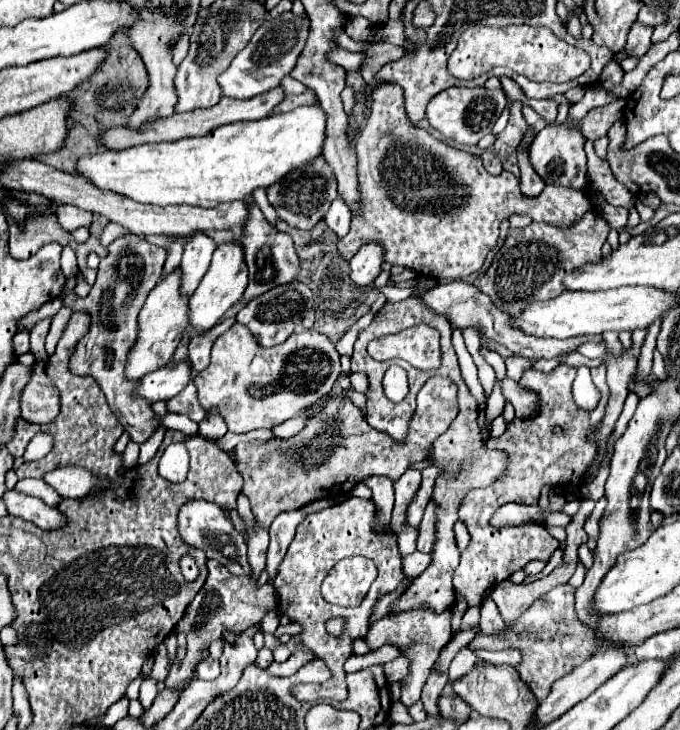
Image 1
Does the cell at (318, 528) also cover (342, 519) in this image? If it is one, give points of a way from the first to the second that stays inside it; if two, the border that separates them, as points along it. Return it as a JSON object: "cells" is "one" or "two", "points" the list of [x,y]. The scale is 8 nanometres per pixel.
{"cells":"one","points":[[329,527]]}

